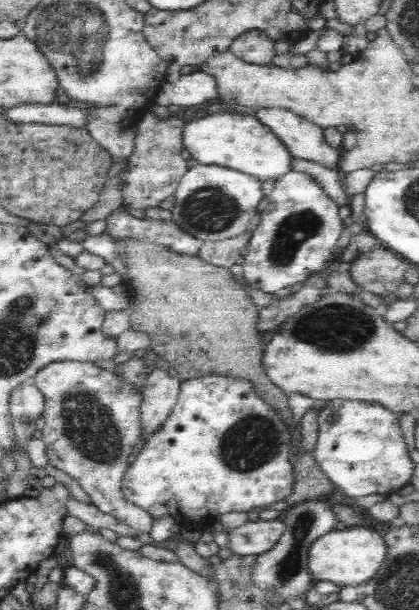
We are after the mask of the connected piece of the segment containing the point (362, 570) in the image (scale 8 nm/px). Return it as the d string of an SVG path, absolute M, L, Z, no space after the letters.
M351 526L344 530L331 530L329 533L317 538L309 547L308 566L314 581L329 581L337 588L359 587L365 585L372 577L377 575L379 568L388 556L388 545L384 537L367 526Z

